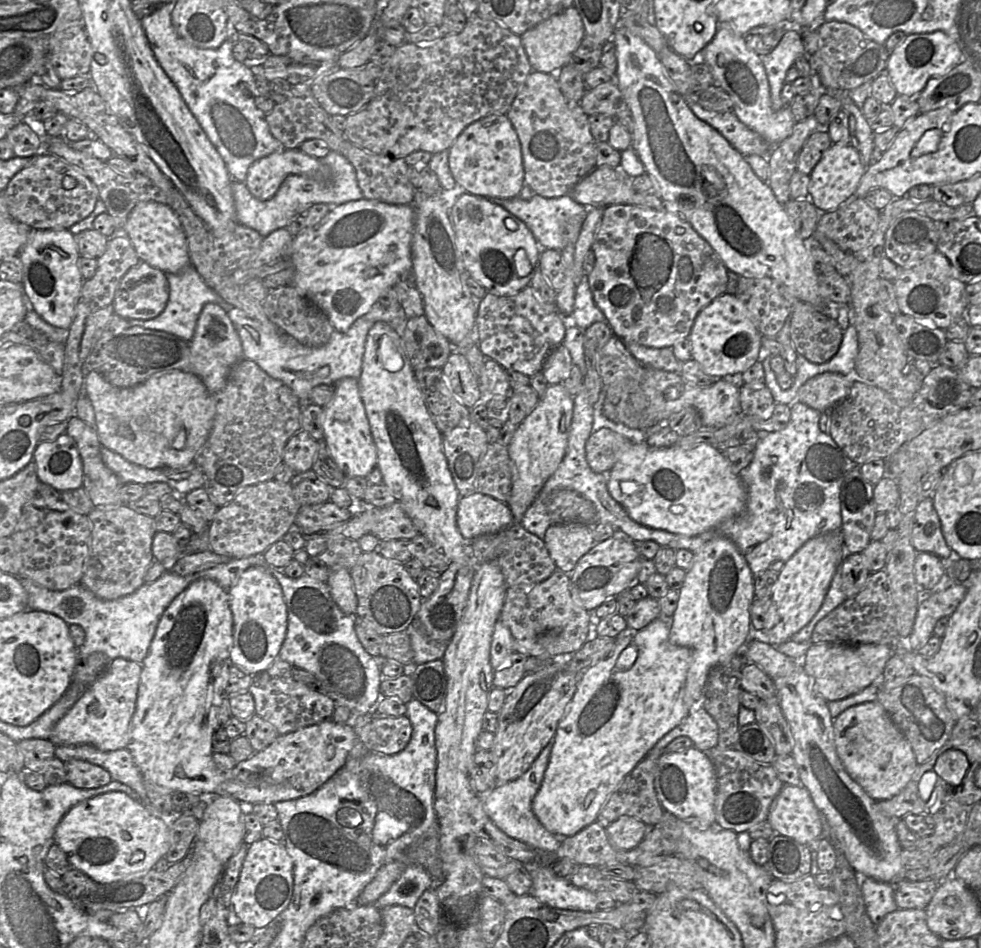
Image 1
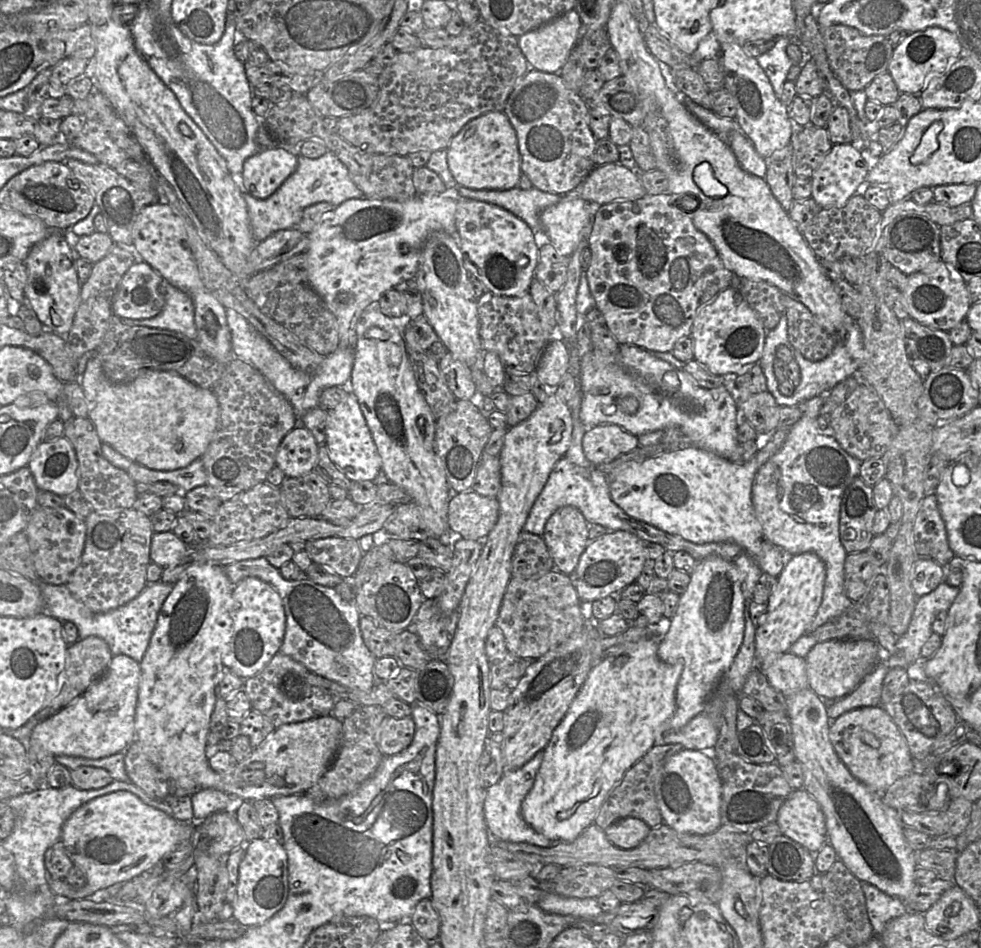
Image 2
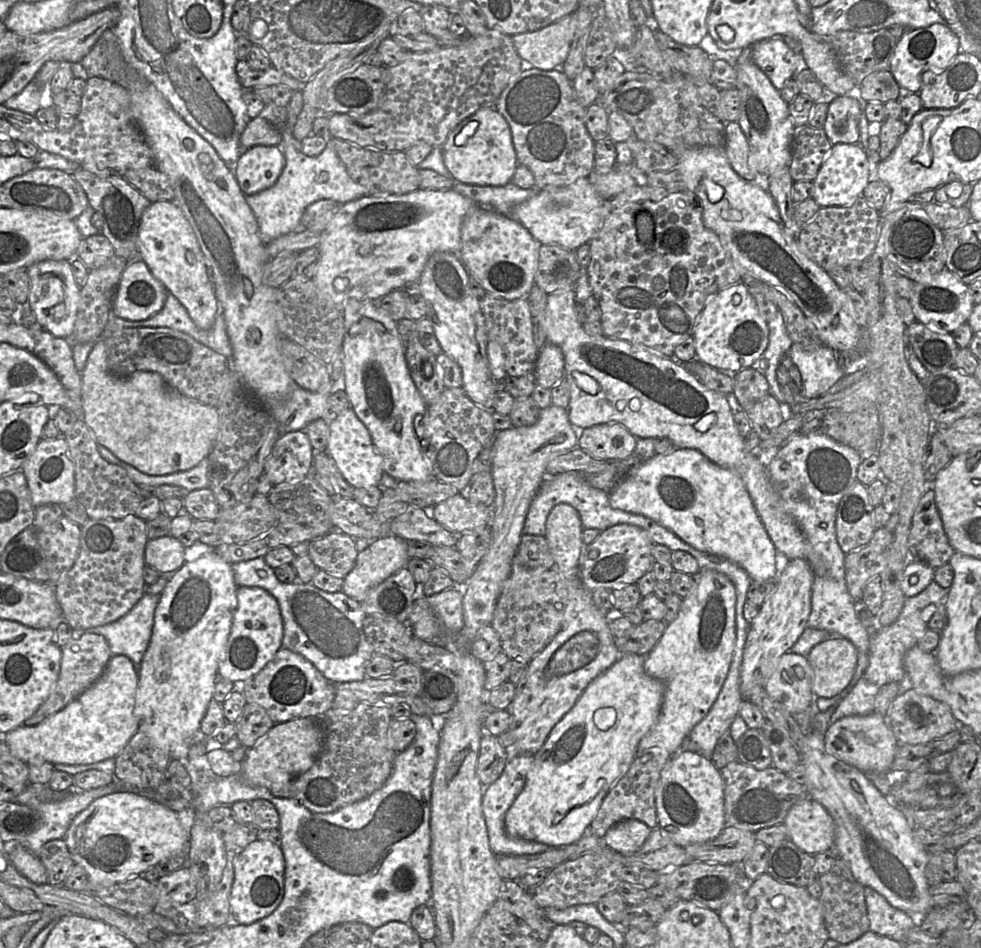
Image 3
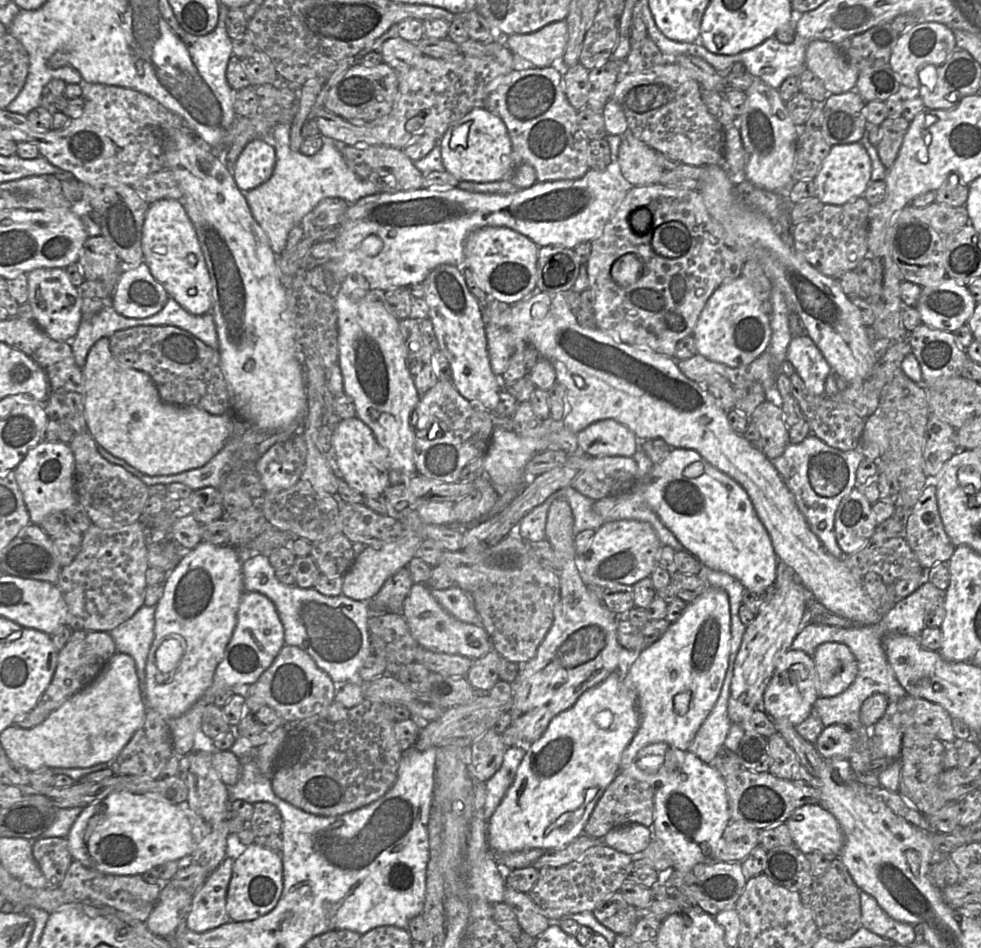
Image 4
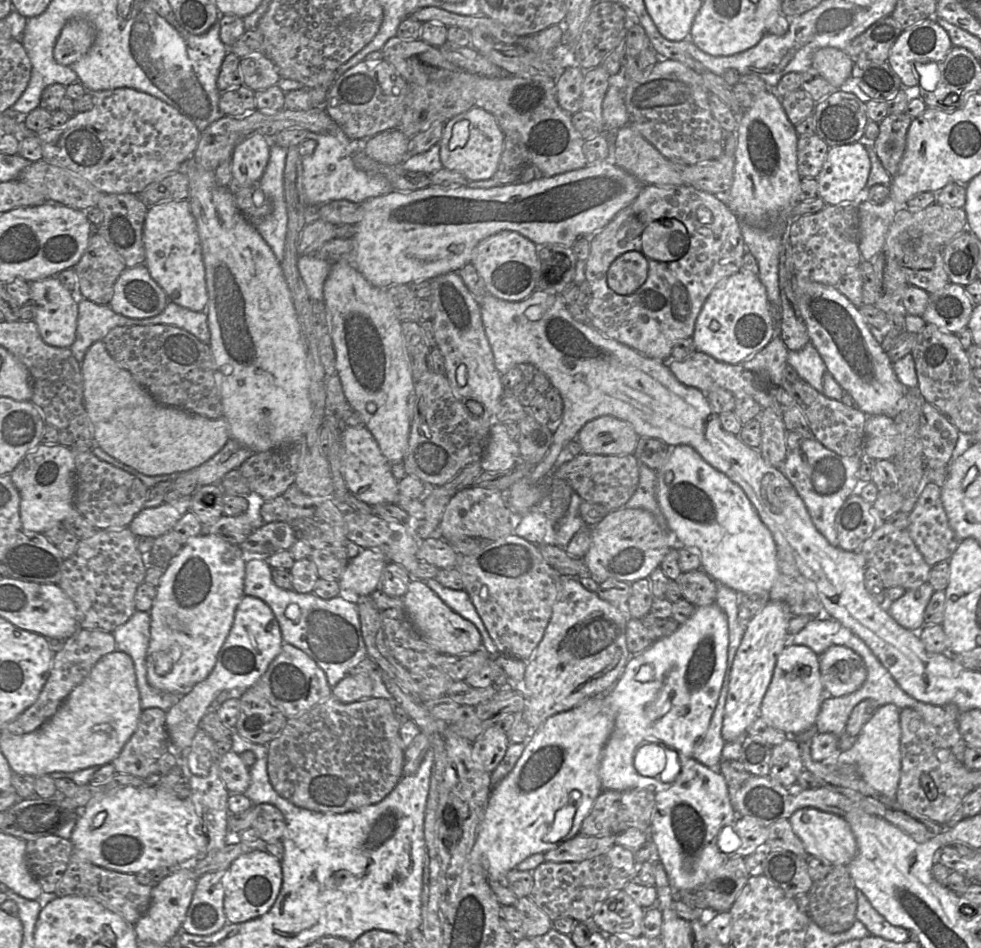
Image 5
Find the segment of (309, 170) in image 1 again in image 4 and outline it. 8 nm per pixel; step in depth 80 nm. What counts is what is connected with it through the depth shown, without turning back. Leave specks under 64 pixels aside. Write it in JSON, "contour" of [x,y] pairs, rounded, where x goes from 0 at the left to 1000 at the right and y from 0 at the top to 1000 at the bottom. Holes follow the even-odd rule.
{"contour":[[[256,148],[239,174],[238,187],[243,198],[253,203],[271,192],[278,182],[280,171],[280,156],[275,148]]]}

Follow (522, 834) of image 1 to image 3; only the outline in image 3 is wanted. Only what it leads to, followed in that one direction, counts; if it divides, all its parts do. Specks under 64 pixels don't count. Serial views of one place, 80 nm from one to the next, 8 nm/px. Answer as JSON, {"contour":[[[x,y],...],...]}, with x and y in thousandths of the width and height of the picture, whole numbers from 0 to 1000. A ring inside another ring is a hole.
{"contour":[[[520,795],[511,819],[493,831],[491,857],[496,871],[498,892],[505,902],[544,902],[556,899],[561,895],[570,895],[522,883],[515,876],[515,860],[535,829],[537,815],[542,808],[543,800],[544,795]]]}

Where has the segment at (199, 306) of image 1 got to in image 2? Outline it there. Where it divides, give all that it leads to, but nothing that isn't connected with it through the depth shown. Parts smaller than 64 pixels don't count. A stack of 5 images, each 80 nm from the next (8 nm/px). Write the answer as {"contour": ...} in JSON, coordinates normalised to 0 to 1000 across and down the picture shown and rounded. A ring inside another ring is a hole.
{"contour":[[[167,296],[167,315],[168,322],[158,334],[152,336],[121,334],[122,339],[129,344],[170,347],[200,358],[199,326],[194,311]]]}

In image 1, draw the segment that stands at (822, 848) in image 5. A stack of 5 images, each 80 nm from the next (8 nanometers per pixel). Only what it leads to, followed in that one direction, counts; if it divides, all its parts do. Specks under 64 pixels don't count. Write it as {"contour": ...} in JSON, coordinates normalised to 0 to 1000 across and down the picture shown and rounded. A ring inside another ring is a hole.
{"contour":[[[799,827],[786,847],[782,866],[790,880],[826,892],[839,877],[839,861],[818,828]]]}

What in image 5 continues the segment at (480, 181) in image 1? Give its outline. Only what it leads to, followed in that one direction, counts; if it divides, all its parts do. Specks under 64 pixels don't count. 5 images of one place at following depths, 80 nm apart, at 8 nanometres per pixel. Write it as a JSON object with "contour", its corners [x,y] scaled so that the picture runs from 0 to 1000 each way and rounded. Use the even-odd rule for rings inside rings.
{"contour":[[[482,112],[454,130],[448,150],[449,168],[453,177],[472,185],[477,191],[497,190],[507,180],[514,150],[515,141],[505,122]]]}

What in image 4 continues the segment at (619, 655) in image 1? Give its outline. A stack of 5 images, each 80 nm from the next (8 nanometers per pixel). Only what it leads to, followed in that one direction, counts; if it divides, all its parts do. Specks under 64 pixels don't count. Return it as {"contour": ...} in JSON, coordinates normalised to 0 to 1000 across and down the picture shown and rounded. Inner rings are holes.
{"contour":[[[632,705],[593,731],[582,747],[564,756],[549,780],[536,787],[522,828],[497,865],[497,890],[503,900],[571,896],[595,879],[607,849],[632,814],[634,794],[652,765],[649,732],[638,718],[636,708]]]}

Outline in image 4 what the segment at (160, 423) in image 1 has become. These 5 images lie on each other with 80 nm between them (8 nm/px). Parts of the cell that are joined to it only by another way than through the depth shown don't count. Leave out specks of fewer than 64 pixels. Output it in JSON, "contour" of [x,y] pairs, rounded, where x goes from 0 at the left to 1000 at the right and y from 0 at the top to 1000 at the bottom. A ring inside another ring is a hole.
{"contour":[[[103,357],[92,367],[84,393],[89,455],[99,469],[148,501],[176,501],[204,494],[218,482],[238,459],[238,445],[232,437],[216,438],[198,428],[168,425],[150,393],[129,388],[117,380],[110,357]]]}

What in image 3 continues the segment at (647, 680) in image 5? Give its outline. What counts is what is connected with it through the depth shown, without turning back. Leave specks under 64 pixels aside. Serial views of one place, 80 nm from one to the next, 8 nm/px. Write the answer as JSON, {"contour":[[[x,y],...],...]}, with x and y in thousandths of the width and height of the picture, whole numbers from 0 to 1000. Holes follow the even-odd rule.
{"contour":[[[714,600],[705,608],[708,610],[708,617],[703,627],[696,631],[690,652],[680,658],[671,678],[657,692],[659,710],[674,718],[678,729],[671,758],[652,781],[649,795],[664,788],[673,788],[683,795],[690,795],[705,769],[722,753],[729,742],[743,709],[750,676],[749,619],[742,608],[726,600]]]}

